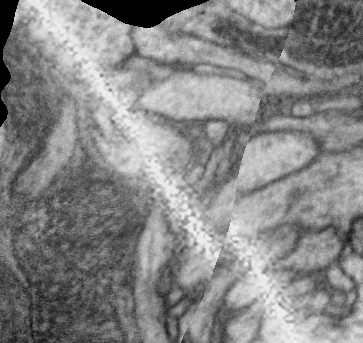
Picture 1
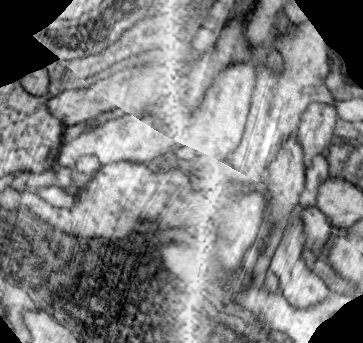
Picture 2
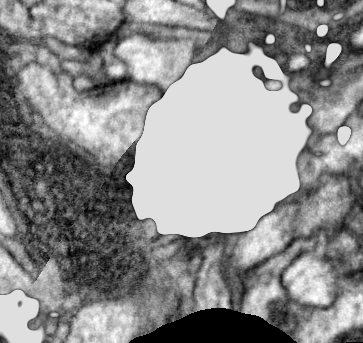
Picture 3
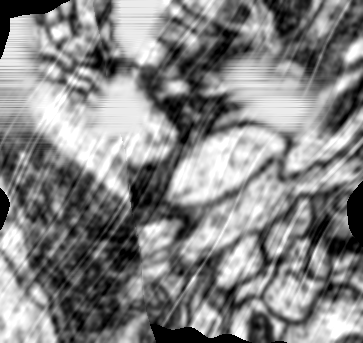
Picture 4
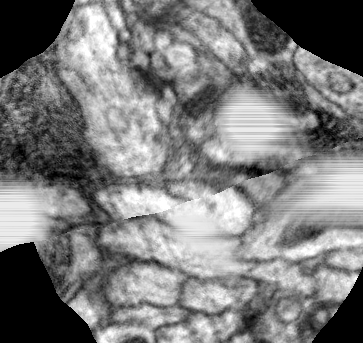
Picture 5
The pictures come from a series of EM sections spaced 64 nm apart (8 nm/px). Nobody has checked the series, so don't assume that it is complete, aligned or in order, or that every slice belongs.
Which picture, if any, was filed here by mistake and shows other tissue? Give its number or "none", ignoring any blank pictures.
none

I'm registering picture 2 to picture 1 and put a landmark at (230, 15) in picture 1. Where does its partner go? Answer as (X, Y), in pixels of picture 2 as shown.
(75, 27)

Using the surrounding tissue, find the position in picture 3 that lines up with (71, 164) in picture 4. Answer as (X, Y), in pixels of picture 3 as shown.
(56, 146)

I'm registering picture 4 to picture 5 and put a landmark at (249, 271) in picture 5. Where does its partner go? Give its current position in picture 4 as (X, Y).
(292, 189)

